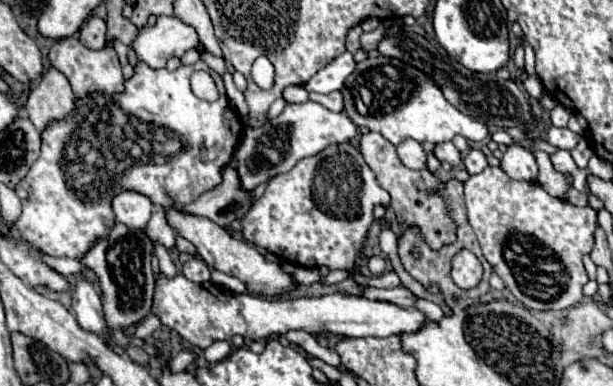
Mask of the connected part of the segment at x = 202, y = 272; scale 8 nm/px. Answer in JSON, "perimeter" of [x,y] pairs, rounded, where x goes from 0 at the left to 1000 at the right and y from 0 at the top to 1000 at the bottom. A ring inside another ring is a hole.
{"perimeter":[[[313,666],[307,681],[300,681],[297,707],[303,723],[316,733],[339,733],[343,728],[343,697],[326,666]]]}

